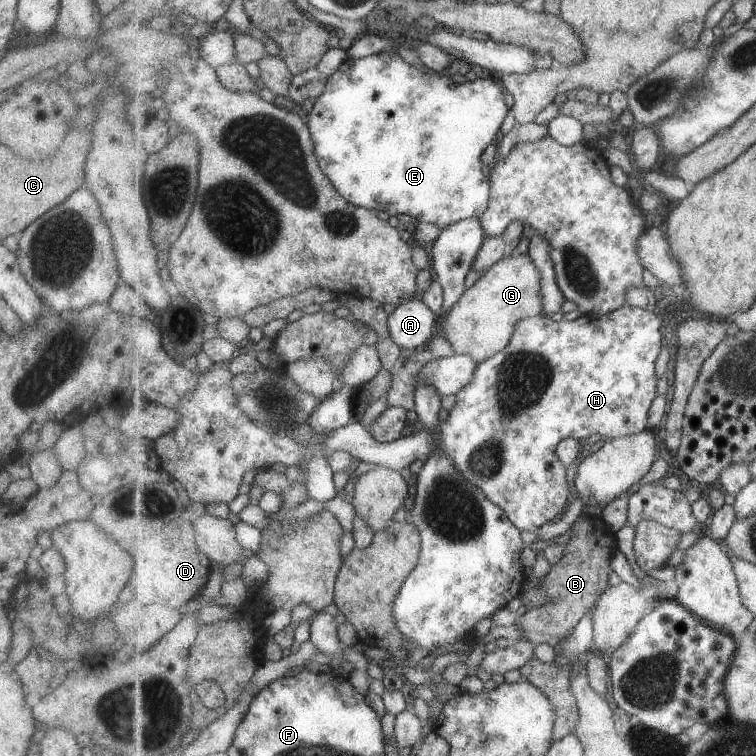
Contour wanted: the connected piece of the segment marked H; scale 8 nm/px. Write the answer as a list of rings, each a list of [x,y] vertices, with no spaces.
[[[624,305],[621,309],[615,310],[613,313],[607,315],[595,316],[593,314],[582,314],[579,318],[571,322],[567,322],[567,320],[564,319],[560,322],[555,322],[549,315],[543,315],[542,313],[535,317],[525,318],[517,324],[512,340],[504,350],[501,350],[501,352],[485,360],[483,363],[478,364],[473,379],[457,394],[456,398],[458,400],[455,407],[449,412],[449,416],[442,421],[442,424],[435,431],[429,431],[424,428],[422,431],[415,434],[406,433],[404,437],[394,442],[381,443],[369,433],[369,430],[367,430],[363,424],[359,424],[358,422],[352,422],[339,431],[334,431],[327,437],[319,437],[309,421],[302,426],[282,427],[281,429],[271,430],[282,437],[287,436],[293,438],[297,440],[297,442],[301,442],[301,444],[321,441],[322,445],[329,447],[330,450],[346,451],[359,461],[365,461],[374,465],[382,465],[399,471],[410,467],[419,458],[429,458],[429,456],[432,456],[432,452],[437,449],[438,453],[444,453],[446,456],[449,456],[449,458],[455,462],[455,465],[466,475],[466,478],[471,481],[472,484],[479,486],[492,502],[501,506],[501,508],[507,512],[509,519],[519,530],[535,533],[535,530],[541,528],[543,524],[557,520],[563,514],[573,496],[573,493],[569,490],[567,468],[557,457],[557,450],[562,441],[566,439],[583,440],[589,438],[589,436],[593,436],[593,434],[600,435],[604,440],[611,440],[618,437],[635,435],[649,428],[650,411],[652,410],[652,403],[657,397],[657,384],[659,384],[660,377],[655,362],[657,362],[660,351],[664,345],[661,321],[661,317],[659,317],[656,312],[648,312],[647,310],[628,305]]]

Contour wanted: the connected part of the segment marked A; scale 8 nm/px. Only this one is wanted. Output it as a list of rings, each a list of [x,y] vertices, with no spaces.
[[[423,300],[406,301],[389,314],[389,336],[402,352],[420,348],[437,333],[440,316],[433,314],[433,310]]]

